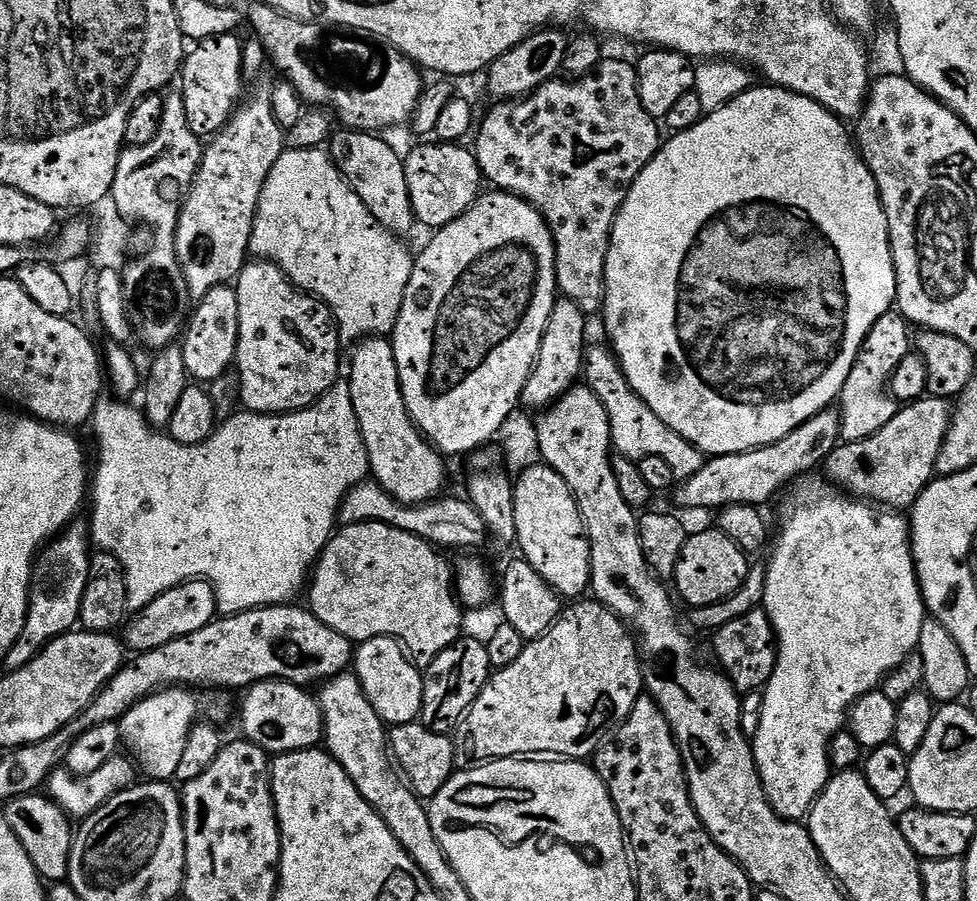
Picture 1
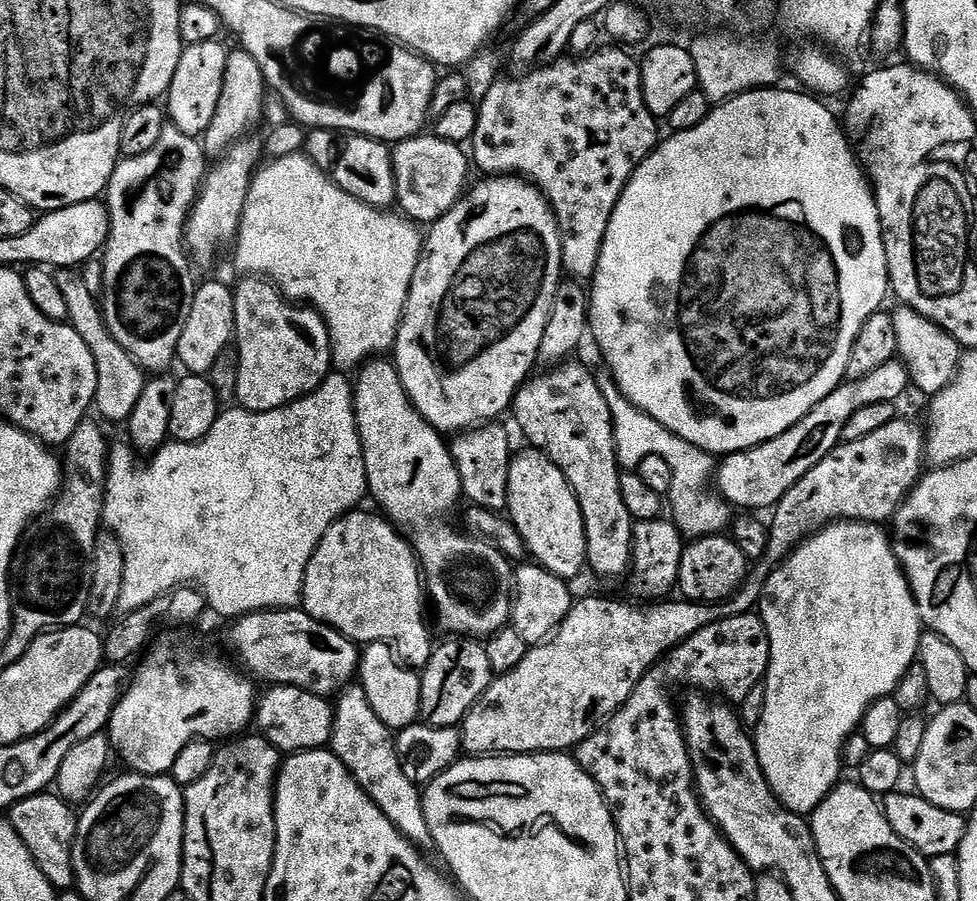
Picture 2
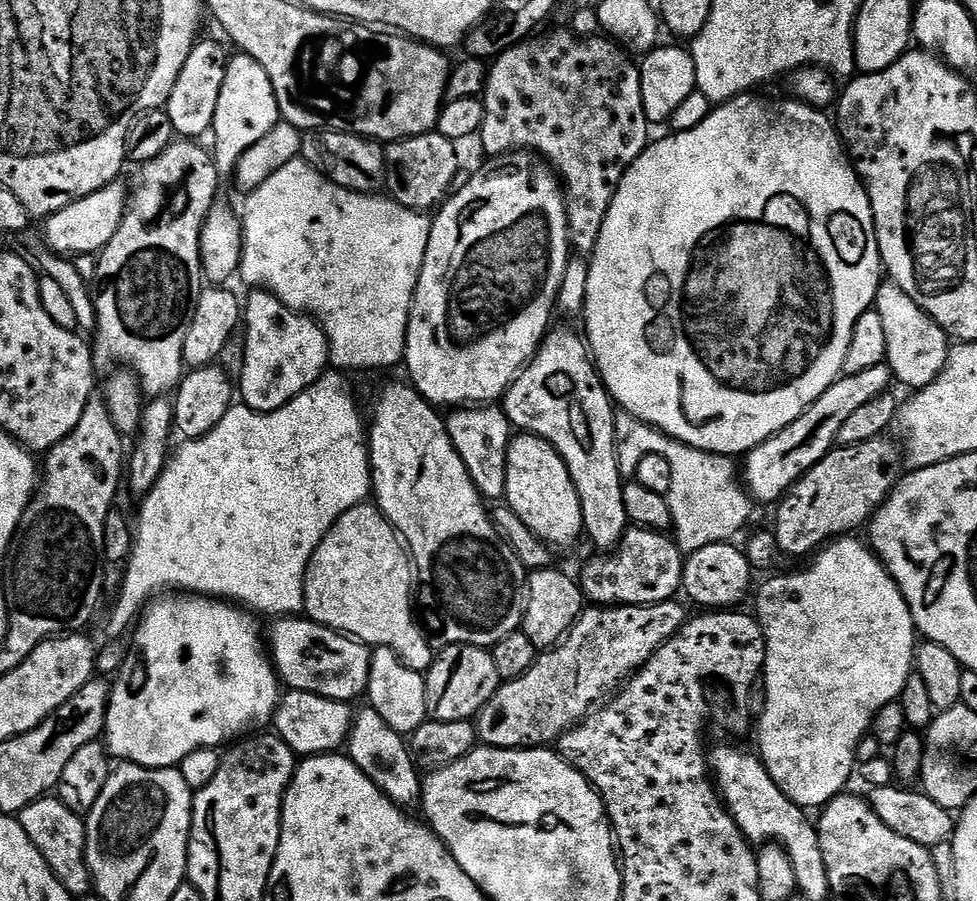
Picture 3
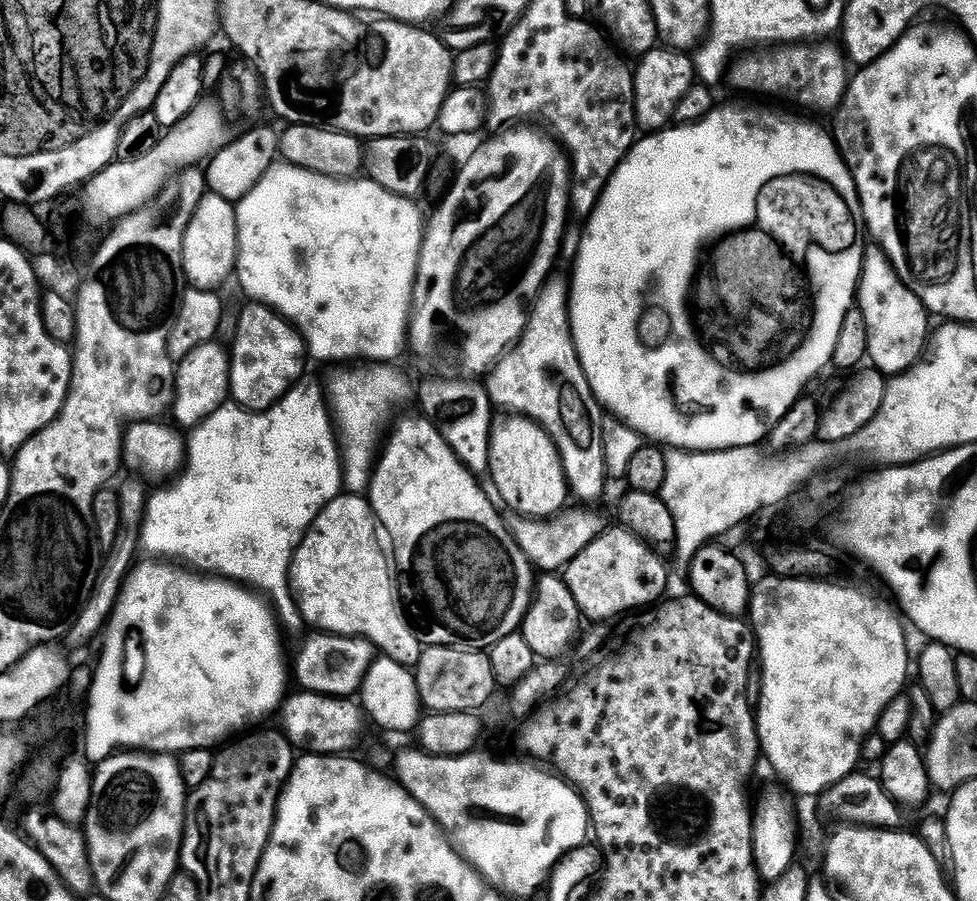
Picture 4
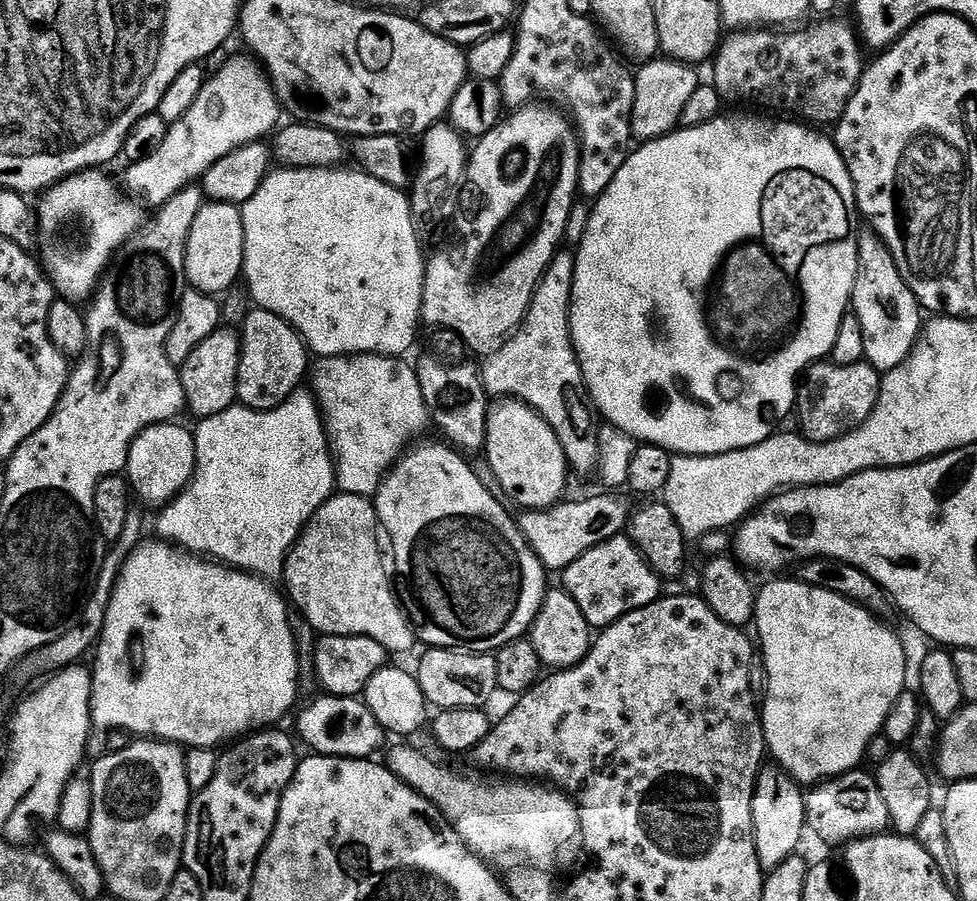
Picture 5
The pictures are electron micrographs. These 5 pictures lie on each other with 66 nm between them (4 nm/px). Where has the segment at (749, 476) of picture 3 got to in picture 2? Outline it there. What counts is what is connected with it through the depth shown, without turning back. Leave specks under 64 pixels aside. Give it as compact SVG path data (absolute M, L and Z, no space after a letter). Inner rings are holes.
M898 358L878 366L878 370L870 370L870 374L857 380L845 379L829 396L822 398L822 402L818 402L818 406L814 406L806 418L790 426L790 430L778 434L778 438L767 440L765 444L759 444L747 452L727 453L714 472L715 491L733 509L740 508L736 510L775 508L786 490L794 486L794 482L814 470L814 466L818 466L818 462L822 462L822 458L826 458L826 454L830 454L830 450L841 443L844 428L853 416L858 415L863 408L892 404L909 388L908 367Z

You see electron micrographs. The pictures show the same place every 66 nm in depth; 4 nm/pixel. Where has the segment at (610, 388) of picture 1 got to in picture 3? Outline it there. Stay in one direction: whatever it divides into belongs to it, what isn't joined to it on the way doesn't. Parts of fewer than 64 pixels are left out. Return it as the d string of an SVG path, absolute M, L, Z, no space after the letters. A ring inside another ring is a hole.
M627 414L619 417L616 438L616 459L621 462L635 461L638 454L643 453L661 455L669 462L670 488L667 497L672 515L671 531L681 553L691 554L702 550L702 546L731 541L732 535L751 518L753 501L738 479L737 465L735 468L729 457L682 444L659 432L653 425L644 424Z

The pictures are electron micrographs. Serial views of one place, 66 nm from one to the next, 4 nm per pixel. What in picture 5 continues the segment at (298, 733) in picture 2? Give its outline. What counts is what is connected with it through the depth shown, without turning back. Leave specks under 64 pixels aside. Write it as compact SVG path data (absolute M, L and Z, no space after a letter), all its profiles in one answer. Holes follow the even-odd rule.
M320 694L313 704L308 704L296 720L300 736L309 744L313 753L321 756L346 756L349 760L375 757L384 744L384 727L374 718L363 699L354 696Z

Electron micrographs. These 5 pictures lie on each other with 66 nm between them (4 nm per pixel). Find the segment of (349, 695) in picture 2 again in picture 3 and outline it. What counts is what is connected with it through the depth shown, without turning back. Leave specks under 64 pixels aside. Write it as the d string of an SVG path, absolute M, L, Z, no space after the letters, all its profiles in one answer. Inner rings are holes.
M364 706L360 713L355 713L346 737L346 755L392 803L405 806L421 793L420 776L408 752L405 737L394 731L386 718L371 706Z

